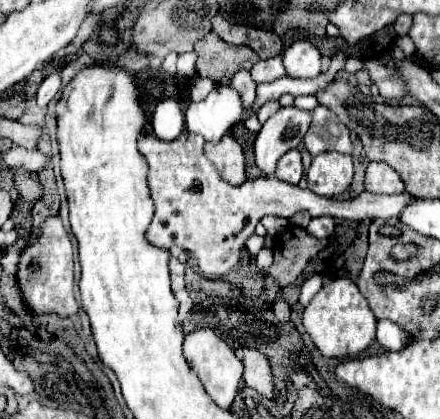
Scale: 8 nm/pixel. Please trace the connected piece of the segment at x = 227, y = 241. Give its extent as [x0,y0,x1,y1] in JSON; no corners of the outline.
[138,131,412,279]

